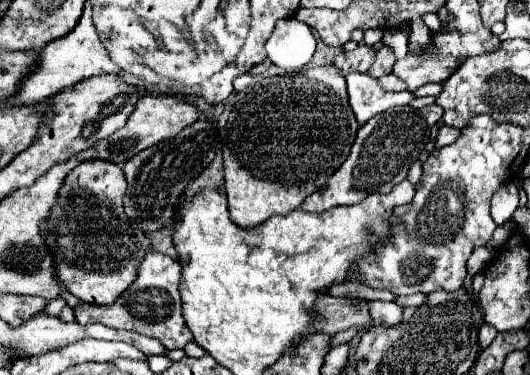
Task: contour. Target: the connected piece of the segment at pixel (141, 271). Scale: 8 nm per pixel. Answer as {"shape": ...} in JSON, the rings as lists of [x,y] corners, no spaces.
{"shape":[[[148,251],[138,267],[138,275],[132,285],[112,303],[112,305],[94,305],[80,303],[74,307],[74,317],[78,323],[102,323],[114,329],[128,329],[152,339],[158,339],[166,349],[182,349],[190,339],[190,329],[182,323],[182,307],[180,307],[180,263],[164,253]]]}

